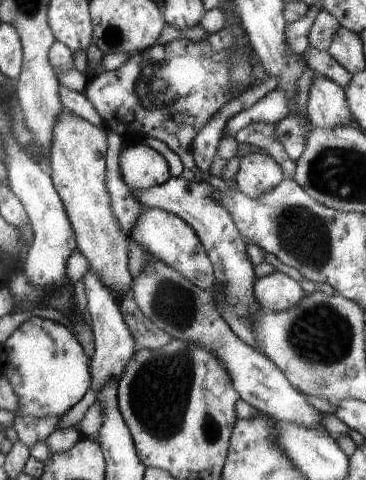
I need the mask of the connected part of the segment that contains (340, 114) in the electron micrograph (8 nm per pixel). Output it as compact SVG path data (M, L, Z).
M312 69L312 79L306 91L306 113L314 125L334 127L346 125L350 121L346 95L338 83Z

